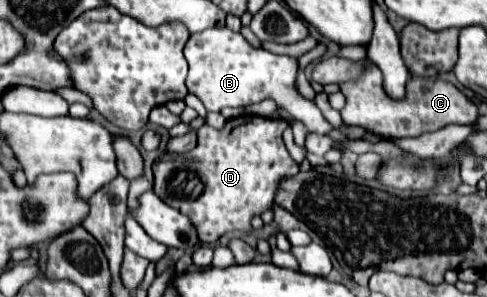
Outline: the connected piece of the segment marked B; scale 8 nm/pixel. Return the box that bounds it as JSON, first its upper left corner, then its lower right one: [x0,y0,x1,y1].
[183,28,333,134]

